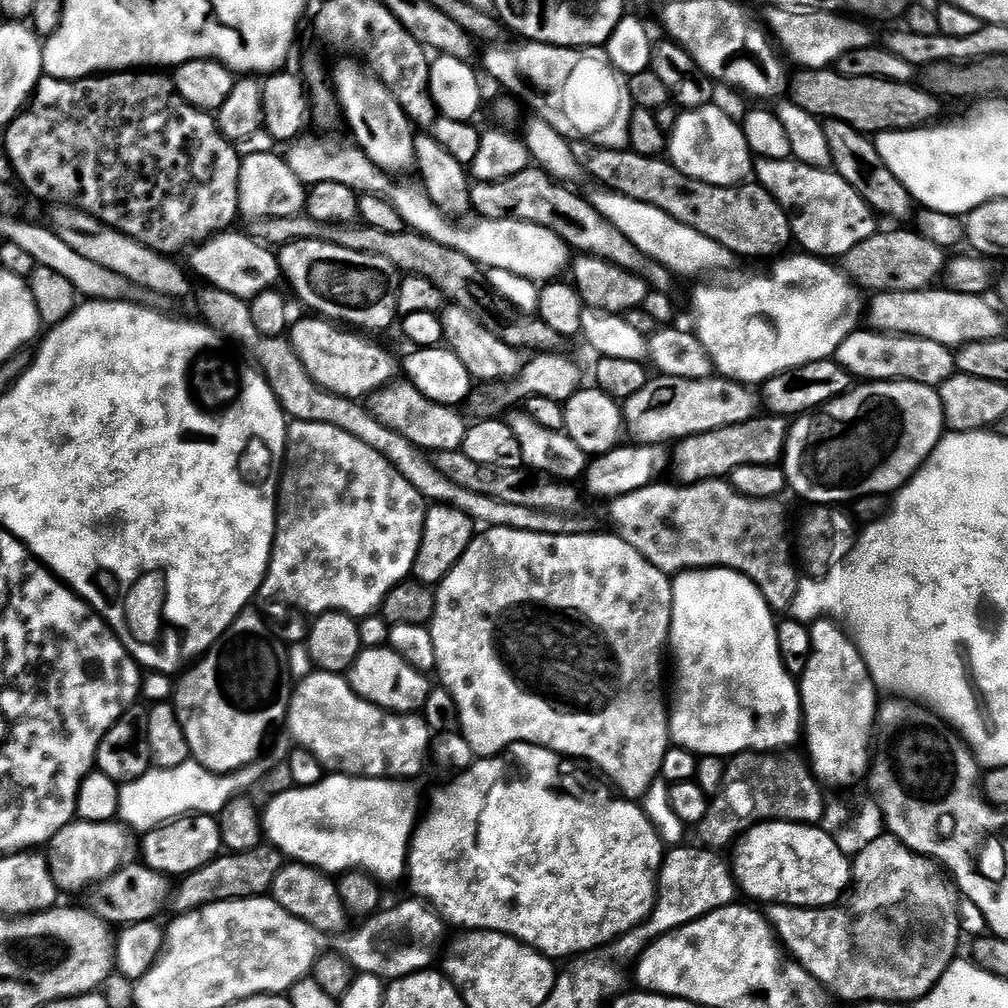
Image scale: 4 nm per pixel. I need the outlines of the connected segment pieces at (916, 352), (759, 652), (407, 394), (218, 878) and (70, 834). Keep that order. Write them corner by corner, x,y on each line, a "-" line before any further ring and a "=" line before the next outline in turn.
875,330
856,332
848,336
836,348
834,359
841,364
853,378
860,382
877,380
909,380
939,389
941,384
957,375
957,353
945,344
917,340
912,336
893,336
=
705,568
691,572
679,573
672,580
672,625
668,642
670,645
670,660
676,663
676,685
670,688
670,711
668,713
668,731
670,740
677,748
685,748
687,752
695,752
697,757
718,756
731,758
741,752
774,752
788,750
795,740
802,736
802,709
800,706
800,690
797,681
786,670
782,662
782,654
778,650
778,634
776,633
777,617
772,608
762,598
758,586
750,582
742,574
729,568
=
393,382
367,397
366,409
373,419
382,426
396,432
402,438
411,442
414,447
425,453
459,452
464,447
464,439
469,430
469,423
459,416
455,407
438,404
421,395
412,384
=
259,846
248,852
221,854
179,881
180,886
178,884
174,892
175,911
183,914
219,900
245,900
251,896
271,893
272,883
276,881
276,876
285,864
285,857
271,846
=
77,819
61,830
46,848
48,871
57,889
63,892
80,892
83,888
95,889
115,875
133,858
132,836
123,823
99,824

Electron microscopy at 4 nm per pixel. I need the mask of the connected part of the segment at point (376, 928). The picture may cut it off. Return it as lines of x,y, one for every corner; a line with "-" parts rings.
408,898
405,904
400,904
397,908
385,907
383,910
367,917
364,924
356,933
351,933
352,940
348,940
342,947
343,955
348,957
353,969
357,973
369,976
378,976
385,982
401,980
404,976
412,976
416,972
423,972
433,967
432,959
436,956
436,951
440,948
440,939
444,936
446,925
431,907
419,902
417,899

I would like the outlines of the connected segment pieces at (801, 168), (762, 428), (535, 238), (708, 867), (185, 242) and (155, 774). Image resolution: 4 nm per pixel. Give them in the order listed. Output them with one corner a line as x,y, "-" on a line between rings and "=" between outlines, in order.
781,158
778,160
757,159
754,164
754,176
761,188
767,190
770,195
788,214
788,220
792,223
792,238
798,245
801,244
807,255
817,258
843,258
854,246
866,242
866,238
876,235
877,215
865,200
860,197
858,190
850,186
850,182
843,180
836,171
816,169
814,166
804,165
803,162
793,158
=
769,415
766,420
753,418
742,422
738,426
726,426
722,430
710,430
706,434
697,436
688,436
675,445
676,453
671,453
670,464
672,460
671,479
677,485
687,486
690,484
702,484
707,480
723,480
731,477
732,472
742,467
748,466
773,466
779,465
784,459
784,443
788,440
789,421
784,418
=
365,156
355,165
358,175
364,178
365,193
373,196
383,196
390,198
393,206
400,212
405,225
411,231
420,233
428,239
438,242
442,246
450,246
466,258
470,258
481,269
509,271
510,274
520,275
524,279
533,280
537,285
543,286
555,281
563,272
567,273
570,268
570,249
568,243
554,230
546,230
546,226
538,226
530,222
521,220
486,220
477,219
473,228
458,228
455,223
429,203
423,195
415,196
412,192
407,192
404,188
396,188
396,184
391,175
383,172
370,158
=
673,847
664,857
660,866
660,879
656,893
656,908
664,916
676,916
677,925
689,924
701,920
719,908
737,903
738,889
727,863
719,860
712,850
701,850
699,847
=
129,70
126,72
109,72
107,74
93,74
86,80
56,80
53,76
45,75
37,84
35,92
32,94
30,103
25,107
24,111
7,125
6,131
8,132
4,136
4,144
2,144
3,151
8,153
8,161
12,163
12,170
15,179
20,179
22,183
28,187
28,192
32,196
37,196
40,200
49,200
52,204
69,204
72,208
77,208
80,212
85,212
88,216
93,216
96,220
101,220
105,229
120,232
121,235
128,237
131,240
136,240
139,244
144,244
154,252
160,253
162,256
169,258
175,257
175,252
187,253
189,250
195,249
197,246
201,246
207,243
214,236
218,236
221,233
229,231
233,227
232,224
235,220
238,220
238,213
240,210
240,199
238,198
238,178
240,177
240,165
242,163
241,153
236,153
237,150
233,143
230,143
225,137
220,135
220,131
217,128
217,117
210,112
199,112
196,108
187,104
178,94
176,89
175,79
171,75
165,74
160,70
=
191,758
174,768
153,767
142,778
121,787
119,819
129,829
147,834
171,820
179,820
181,816
216,816
232,799
247,793
247,788
254,787
259,780
266,779
271,768
267,758
258,759
237,772
211,772

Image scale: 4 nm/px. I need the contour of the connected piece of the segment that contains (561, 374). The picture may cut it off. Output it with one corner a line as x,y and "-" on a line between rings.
533,355
525,363
523,372
511,382
488,382
483,386
473,387
472,394
466,401
466,409
468,408
468,414
466,412
467,419
472,422
495,420
503,417
509,410
515,409
521,402
528,401
536,396
545,396
547,399
559,402
569,400
581,387
581,369
575,363
572,365
570,361
562,356
552,355

